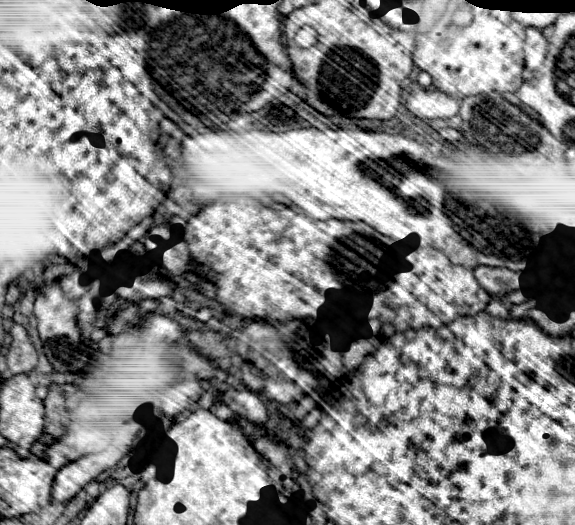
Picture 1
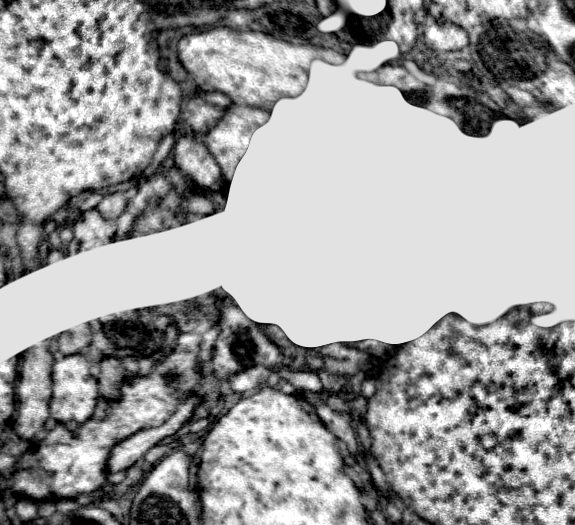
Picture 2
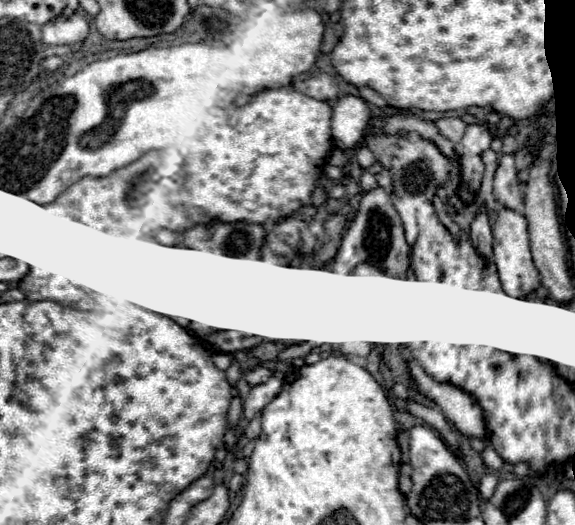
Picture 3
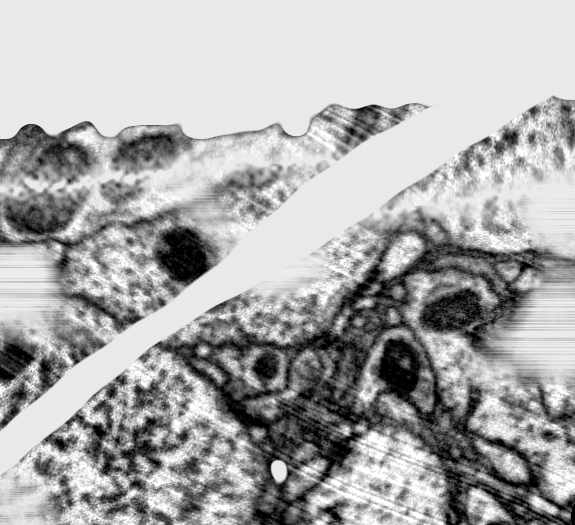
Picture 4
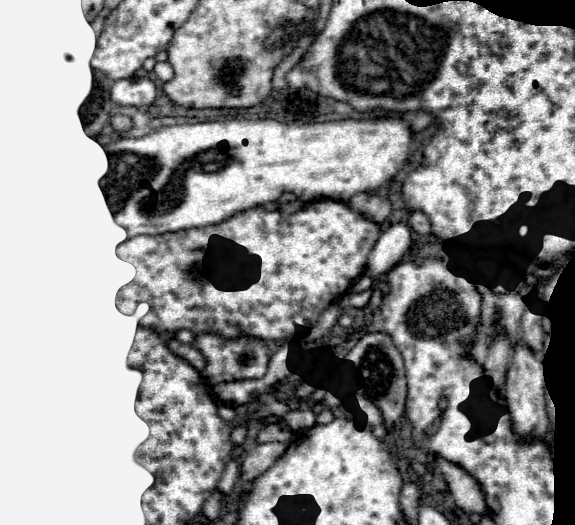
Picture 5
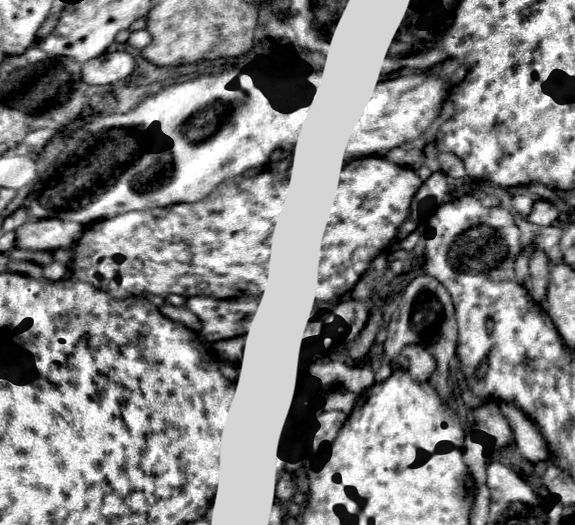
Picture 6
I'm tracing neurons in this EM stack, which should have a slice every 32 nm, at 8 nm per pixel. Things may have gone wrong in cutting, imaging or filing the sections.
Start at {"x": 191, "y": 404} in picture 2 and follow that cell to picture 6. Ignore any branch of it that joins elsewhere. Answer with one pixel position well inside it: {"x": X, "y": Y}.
{"x": 529, "y": 442}

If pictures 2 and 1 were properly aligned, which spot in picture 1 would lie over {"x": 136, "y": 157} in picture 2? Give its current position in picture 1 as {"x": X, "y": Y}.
{"x": 107, "y": 232}

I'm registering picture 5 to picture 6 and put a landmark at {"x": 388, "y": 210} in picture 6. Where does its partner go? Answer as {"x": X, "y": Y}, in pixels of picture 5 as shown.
{"x": 342, "y": 263}

